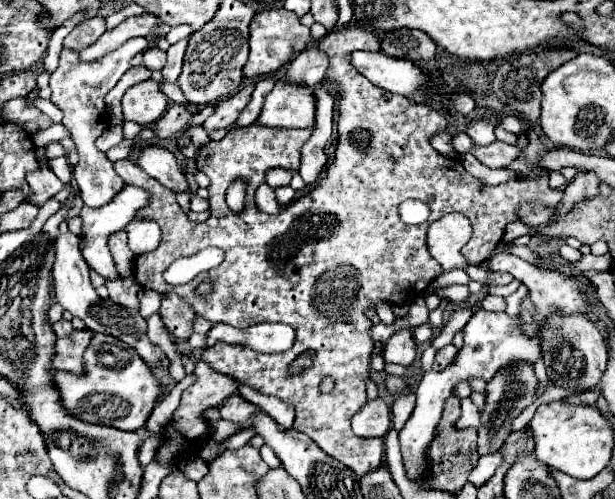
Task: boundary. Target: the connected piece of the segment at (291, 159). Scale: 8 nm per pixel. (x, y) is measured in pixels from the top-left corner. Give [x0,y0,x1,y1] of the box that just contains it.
[115,28,561,476]

